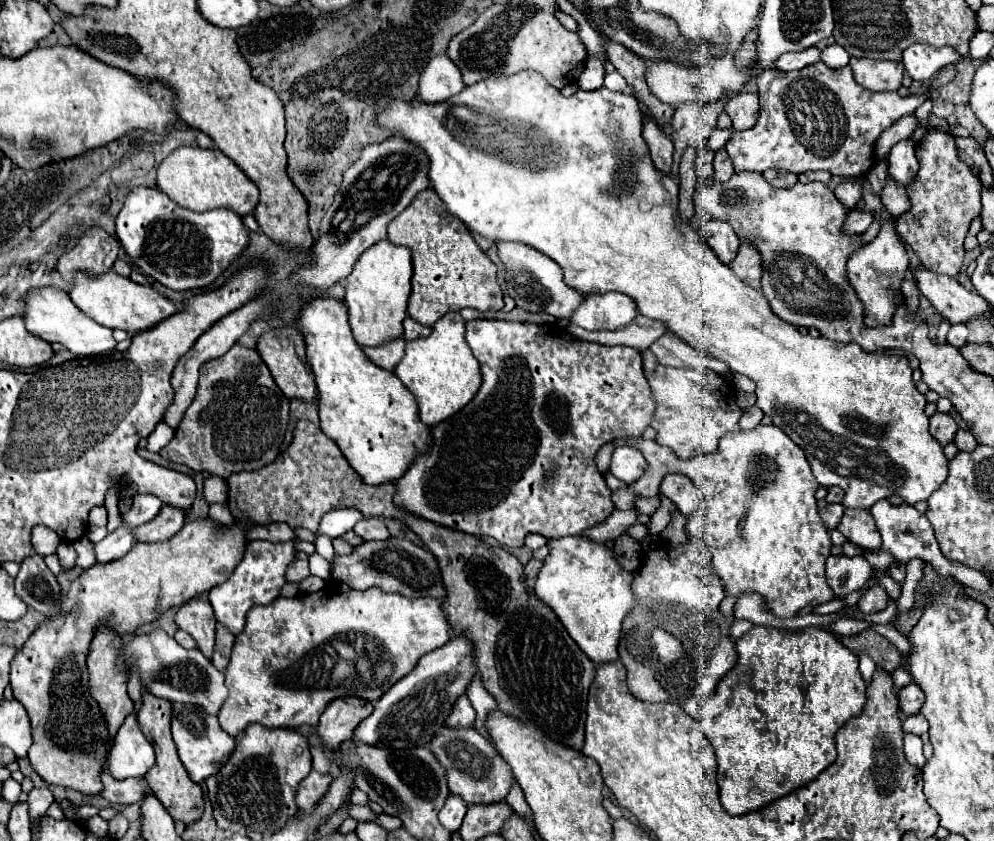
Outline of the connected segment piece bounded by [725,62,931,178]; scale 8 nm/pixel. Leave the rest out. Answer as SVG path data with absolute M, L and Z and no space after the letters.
M823 62L809 64L797 72L779 72L777 68L763 70L757 76L757 88L759 88L759 100L761 100L757 124L749 130L733 132L731 140L725 144L733 160L735 172L745 172L745 170L765 172L769 168L781 168L793 174L803 174L809 170L825 170L841 178L865 176L875 164L873 144L879 138L879 134L901 116L913 114L921 104L921 100L927 100L931 96L929 90L907 98L901 96L899 92L873 92L867 88L861 88L855 82L849 66L833 70Z

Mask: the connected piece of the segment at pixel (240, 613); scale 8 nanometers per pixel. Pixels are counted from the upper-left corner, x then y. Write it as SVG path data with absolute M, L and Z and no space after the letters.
M267 540L249 542L245 548L245 554L243 554L243 560L237 564L237 568L233 570L229 580L211 588L209 602L215 610L215 616L235 636L243 630L245 614L249 612L249 608L253 608L255 604L269 604L279 596L279 592L285 584L285 568L289 562L293 562L293 556L295 556L293 544L295 544L295 540L285 542L285 544L273 544Z

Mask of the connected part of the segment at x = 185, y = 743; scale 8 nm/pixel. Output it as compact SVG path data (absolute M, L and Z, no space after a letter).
M173 702L171 734L177 744L177 754L193 782L203 782L205 778L219 772L219 768L229 760L229 754L235 748L235 740L227 732L221 730L217 716L211 716L203 708L193 706L193 704Z

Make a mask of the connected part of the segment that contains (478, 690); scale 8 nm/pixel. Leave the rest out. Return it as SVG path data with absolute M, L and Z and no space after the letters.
M475 675L475 679L471 682L469 690L467 690L467 698L471 700L473 708L477 710L477 720L475 720L475 728L485 736L487 736L487 730L485 730L485 716L489 714L489 710L497 708L495 704L495 698L489 696L489 692L483 688L483 682L481 682L481 676Z

